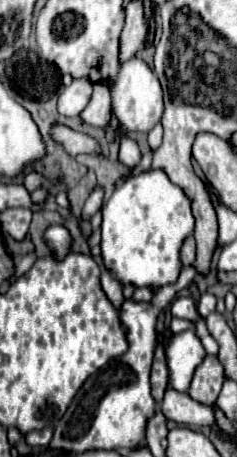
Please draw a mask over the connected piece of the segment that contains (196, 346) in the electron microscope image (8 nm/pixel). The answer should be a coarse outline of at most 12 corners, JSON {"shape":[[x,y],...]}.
{"shape":[[195,331],[163,343],[169,385],[187,391],[205,349]]}

